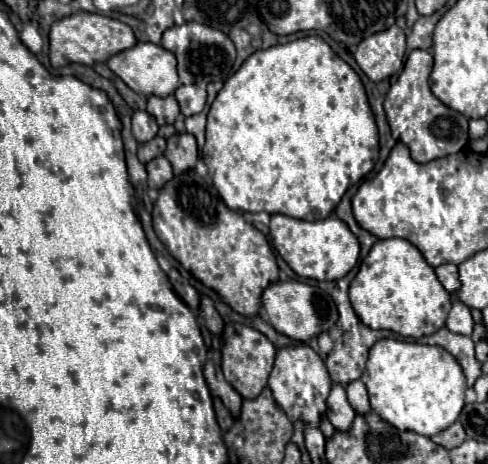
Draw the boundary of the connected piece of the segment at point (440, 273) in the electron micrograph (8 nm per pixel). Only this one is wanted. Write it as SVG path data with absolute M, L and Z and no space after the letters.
M442 264L442 266L436 268L436 276L438 276L438 280L442 282L442 286L446 288L446 292L448 292L452 298L460 300L460 296L458 296L458 292L460 292L458 268L456 268L454 264Z

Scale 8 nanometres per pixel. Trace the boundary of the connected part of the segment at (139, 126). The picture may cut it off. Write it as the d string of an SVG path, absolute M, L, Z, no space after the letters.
M134 112L132 116L132 132L140 144L150 142L158 134L158 124L148 112Z

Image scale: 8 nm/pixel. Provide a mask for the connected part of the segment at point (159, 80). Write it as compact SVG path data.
M138 42L136 46L120 52L120 54L114 54L106 60L108 68L120 76L126 86L130 90L134 90L136 94L144 96L144 98L152 98L152 96L158 96L158 98L166 98L168 94L174 94L176 88L180 86L180 80L178 80L178 72L176 72L176 58L172 52L164 50L162 46L158 44L152 44L152 42Z

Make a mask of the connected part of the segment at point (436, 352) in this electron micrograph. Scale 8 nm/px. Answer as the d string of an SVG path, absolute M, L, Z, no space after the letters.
M380 340L372 346L364 384L372 410L398 430L436 436L454 424L464 406L466 378L460 364L438 346L422 346L404 340Z

